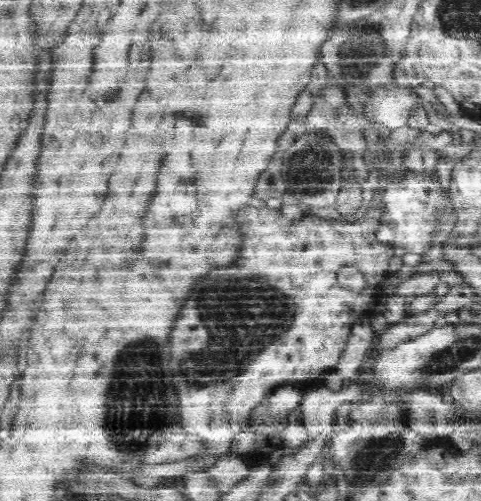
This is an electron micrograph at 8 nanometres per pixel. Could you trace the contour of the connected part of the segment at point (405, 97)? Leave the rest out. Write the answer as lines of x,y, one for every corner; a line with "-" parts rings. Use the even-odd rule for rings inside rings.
396,85
378,89
378,93
374,93
369,103
365,109
367,117
386,123
392,130
408,125
408,118
415,107
418,105
426,107
426,102
422,100
418,91
404,87
400,89
400,86

